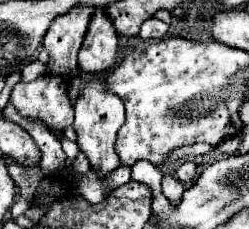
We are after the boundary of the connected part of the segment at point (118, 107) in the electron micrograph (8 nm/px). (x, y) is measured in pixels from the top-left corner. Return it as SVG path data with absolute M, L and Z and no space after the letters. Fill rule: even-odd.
M94 77L76 99L76 115L72 127L78 135L80 151L88 157L92 169L98 171L100 175L108 175L112 169L120 167L120 159L114 151L114 143L116 143L118 129L124 125L124 115L126 115L124 101L118 95L112 95L108 91L106 81L100 77Z

